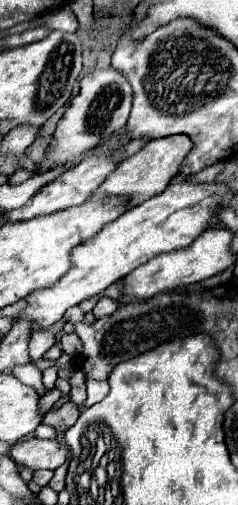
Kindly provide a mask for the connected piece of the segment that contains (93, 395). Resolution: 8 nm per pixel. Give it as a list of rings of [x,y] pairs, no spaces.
[[[88,379],[86,383],[88,387],[88,399],[86,403],[83,404],[84,408],[92,407],[94,403],[102,401],[106,395],[108,395],[108,381],[96,381],[96,379]]]

